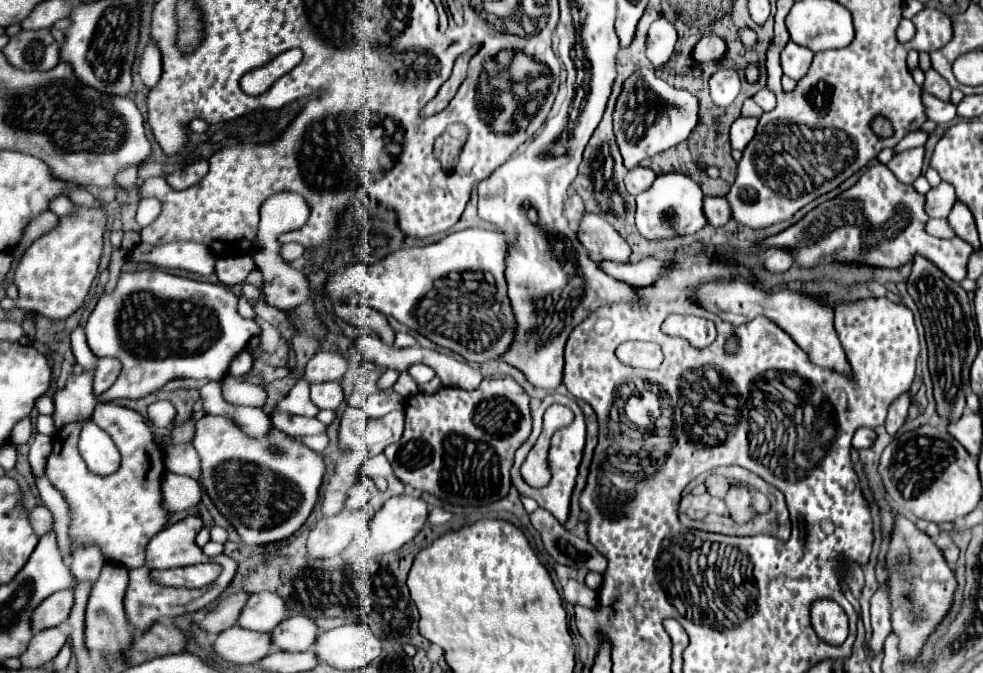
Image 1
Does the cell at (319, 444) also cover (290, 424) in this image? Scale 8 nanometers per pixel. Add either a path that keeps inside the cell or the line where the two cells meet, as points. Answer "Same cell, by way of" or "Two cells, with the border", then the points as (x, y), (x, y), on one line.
Two cells, with the border (296, 438), (327, 434)

